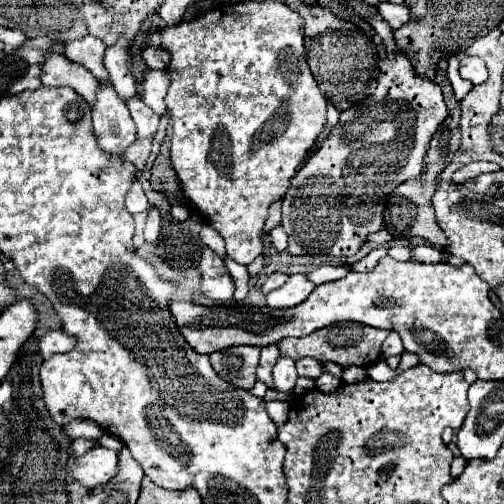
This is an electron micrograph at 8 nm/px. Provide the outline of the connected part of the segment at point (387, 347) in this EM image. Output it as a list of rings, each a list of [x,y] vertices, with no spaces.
[[[391,331],[391,333],[389,333],[389,337],[385,339],[383,347],[381,347],[381,353],[383,353],[383,357],[391,357],[391,355],[401,355],[403,351],[405,351],[405,347],[403,347],[403,341],[401,341],[399,333]]]

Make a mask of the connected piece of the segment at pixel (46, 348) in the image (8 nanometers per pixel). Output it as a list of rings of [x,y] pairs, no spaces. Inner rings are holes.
[[[61,329],[57,331],[47,331],[41,339],[39,339],[39,351],[43,355],[43,359],[49,359],[57,353],[67,353],[75,347],[75,337],[63,333]]]

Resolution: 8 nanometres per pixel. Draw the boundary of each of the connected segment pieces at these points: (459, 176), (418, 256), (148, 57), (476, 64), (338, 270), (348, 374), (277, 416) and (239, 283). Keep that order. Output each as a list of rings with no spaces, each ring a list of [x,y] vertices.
[[[487,161],[469,163],[469,165],[461,167],[459,171],[455,171],[453,181],[467,181],[467,179],[473,179],[473,177],[477,177],[477,175],[481,175],[481,173],[489,173],[489,171],[497,171],[497,169],[501,169],[501,167],[495,165],[495,163],[487,163]]]
[[[419,245],[411,251],[411,261],[433,264],[443,261],[443,249],[437,249],[433,245]]]
[[[147,47],[141,51],[141,59],[145,61],[145,65],[149,69],[163,69],[163,67],[167,67],[169,53],[165,53],[165,49],[161,49],[161,47]]]
[[[461,57],[459,73],[463,79],[469,79],[471,83],[483,83],[487,79],[487,67],[479,57]]]
[[[321,265],[321,267],[317,267],[317,269],[313,269],[311,273],[307,273],[307,277],[315,283],[315,285],[319,285],[319,283],[327,283],[327,281],[335,281],[335,279],[341,279],[341,277],[345,277],[349,273],[349,269],[347,267],[333,267],[333,265]]]
[[[357,365],[343,369],[343,375],[341,375],[341,381],[343,383],[359,383],[359,381],[367,381],[367,379],[369,377],[367,377],[365,369],[363,367],[357,367]]]
[[[284,401],[266,402],[266,409],[275,425],[279,427],[288,419],[290,404]]]
[[[225,257],[225,265],[235,281],[235,293],[233,293],[233,299],[235,301],[243,301],[247,299],[247,293],[249,293],[249,273],[247,273],[247,267],[245,265],[239,265],[237,261],[233,261],[231,257]]]

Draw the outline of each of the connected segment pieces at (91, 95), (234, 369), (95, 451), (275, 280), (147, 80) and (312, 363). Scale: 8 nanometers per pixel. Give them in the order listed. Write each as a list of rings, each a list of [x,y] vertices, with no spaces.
[[[57,53],[47,55],[41,81],[47,87],[73,87],[75,93],[79,93],[89,103],[91,109],[95,107],[99,81],[89,69],[75,61],[69,61],[65,55]]]
[[[249,345],[221,349],[211,353],[211,365],[223,381],[249,391],[257,381],[255,367],[259,363],[259,351],[259,347]]]
[[[101,445],[93,447],[75,461],[73,477],[87,489],[107,483],[117,471],[117,451],[105,449]]]
[[[273,273],[273,275],[269,275],[269,277],[267,277],[267,281],[261,285],[261,293],[263,293],[263,295],[267,295],[269,291],[273,291],[273,289],[281,287],[285,281],[287,281],[287,275],[285,275],[285,273]]]
[[[145,71],[141,79],[141,93],[139,99],[145,101],[147,107],[151,107],[157,115],[165,113],[165,93],[169,87],[169,77],[163,71]]]
[[[301,357],[299,361],[295,361],[295,367],[297,367],[299,375],[307,375],[307,377],[313,377],[313,379],[317,379],[323,373],[319,361],[317,359],[309,359],[309,357]]]

